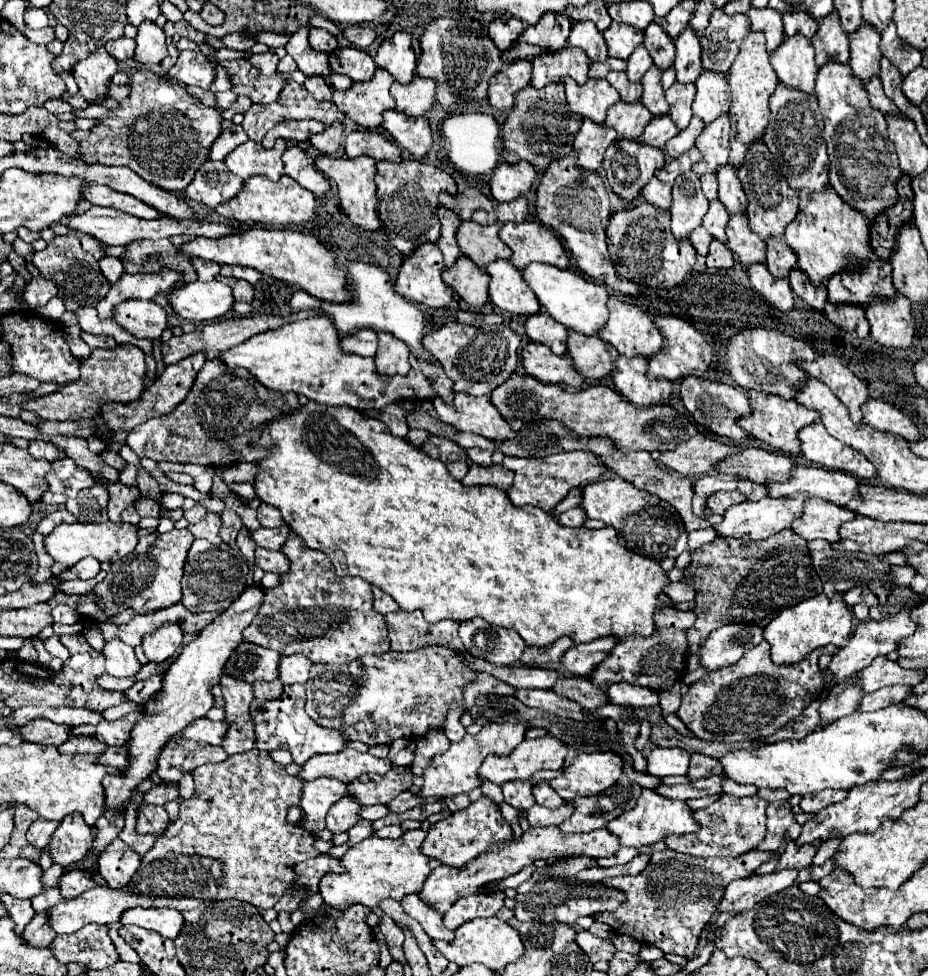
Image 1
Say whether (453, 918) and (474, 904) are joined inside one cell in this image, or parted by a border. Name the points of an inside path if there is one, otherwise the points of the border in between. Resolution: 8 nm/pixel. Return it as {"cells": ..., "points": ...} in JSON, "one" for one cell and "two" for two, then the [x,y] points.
{"cells":"one","points":[[463,912],[474,906]]}

